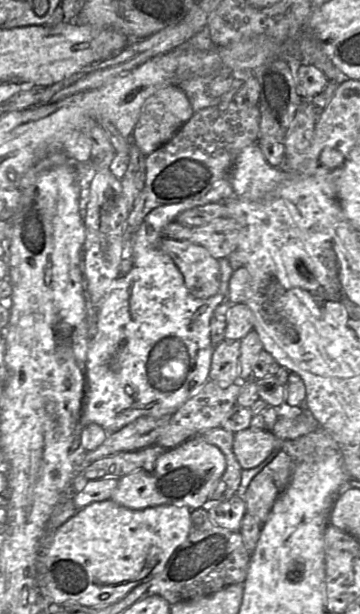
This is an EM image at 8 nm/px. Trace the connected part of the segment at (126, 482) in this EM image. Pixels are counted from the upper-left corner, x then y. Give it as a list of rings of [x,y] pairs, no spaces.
[[[193,437],[161,454],[152,470],[140,469],[121,477],[111,500],[133,510],[160,505],[183,505],[191,510],[207,508],[225,470],[223,452],[202,437]]]

